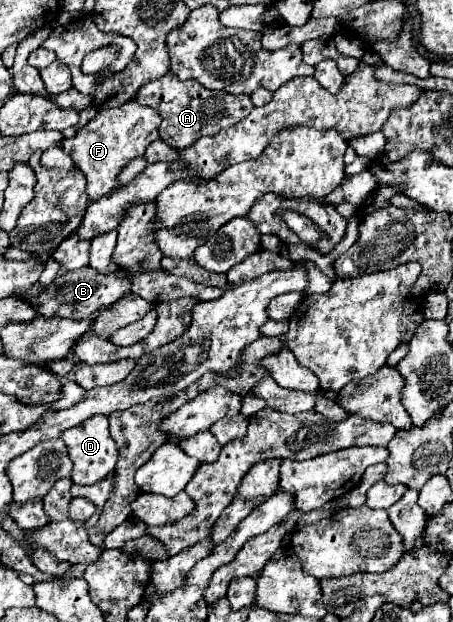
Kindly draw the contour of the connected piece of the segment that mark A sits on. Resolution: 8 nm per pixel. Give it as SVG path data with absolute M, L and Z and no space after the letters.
M166 72L162 78L144 84L140 88L140 94L136 94L136 100L142 106L154 108L162 116L160 138L178 150L192 146L202 136L214 136L216 132L230 128L232 124L240 122L240 118L246 118L254 108L250 96L232 96L228 92L212 92L200 86L198 82L192 82L192 80L182 82L172 72Z

